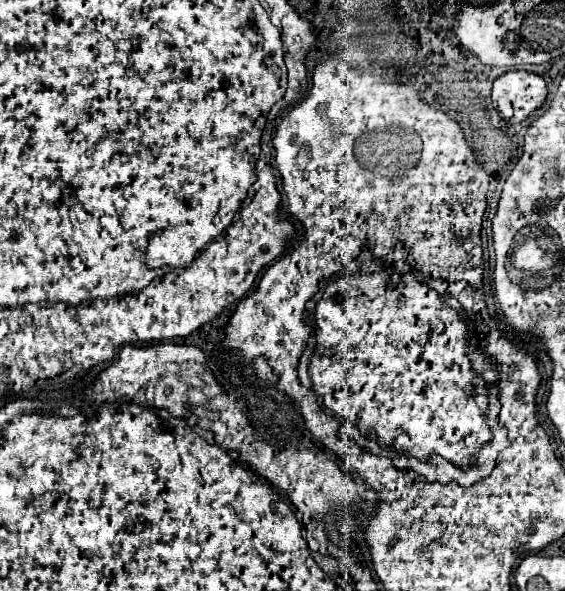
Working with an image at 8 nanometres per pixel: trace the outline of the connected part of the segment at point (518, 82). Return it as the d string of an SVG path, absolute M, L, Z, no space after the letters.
M511 70L499 76L493 82L493 94L491 94L493 102L497 102L499 98L511 100L515 110L513 118L509 120L511 124L519 124L527 120L527 116L545 102L545 96L547 96L545 80L525 70Z

